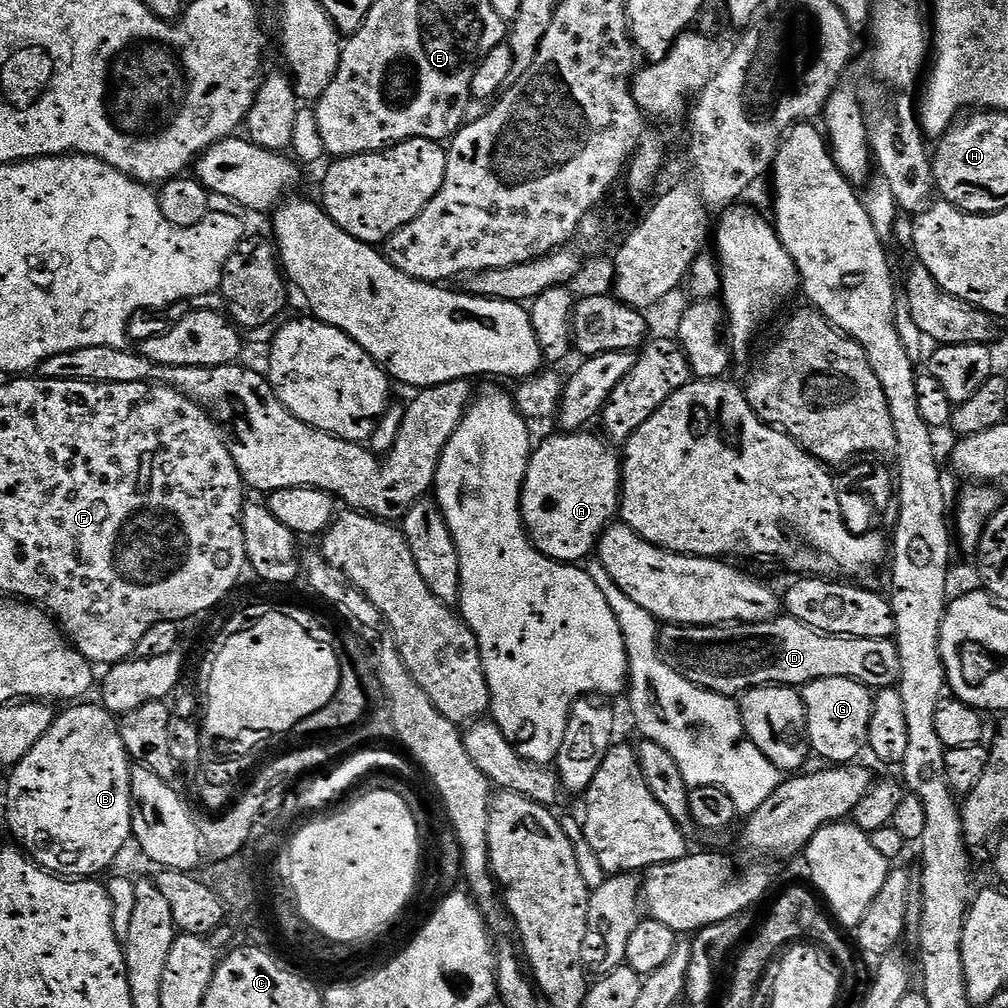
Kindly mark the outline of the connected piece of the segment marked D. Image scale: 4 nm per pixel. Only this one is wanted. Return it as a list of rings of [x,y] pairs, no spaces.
[[[787,614],[757,624],[665,624],[656,645],[666,666],[678,670],[682,678],[733,698],[750,688],[803,686],[822,678],[850,678],[873,690],[895,688],[900,682],[895,639],[827,636]]]

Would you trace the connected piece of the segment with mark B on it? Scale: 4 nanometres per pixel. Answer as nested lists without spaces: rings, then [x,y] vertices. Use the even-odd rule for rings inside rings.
[[[80,702],[75,706],[68,706],[65,712],[61,711],[56,717],[56,721],[50,726],[50,730],[46,730],[46,734],[42,734],[42,738],[38,738],[38,742],[34,742],[34,750],[30,750],[30,754],[26,754],[26,758],[22,758],[15,764],[11,769],[12,777],[8,780],[8,828],[12,831],[12,836],[17,840],[15,843],[19,845],[21,849],[26,853],[29,860],[32,863],[37,864],[40,868],[44,869],[45,872],[51,872],[57,876],[63,876],[65,878],[96,878],[101,874],[99,872],[104,872],[116,859],[120,856],[120,851],[123,850],[127,844],[133,839],[132,834],[132,795],[130,794],[130,782],[132,781],[132,769],[133,765],[130,763],[130,757],[126,746],[122,742],[122,734],[120,733],[120,726],[117,717],[113,713],[109,712],[107,708],[101,706],[99,703],[93,702],[93,704],[84,704],[88,702]]]

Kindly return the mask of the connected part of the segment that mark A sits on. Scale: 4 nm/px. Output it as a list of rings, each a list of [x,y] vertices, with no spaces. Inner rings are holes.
[[[585,430],[555,434],[541,444],[539,441],[528,460],[524,489],[520,491],[520,517],[524,519],[528,539],[542,555],[550,557],[557,564],[579,565],[587,561],[595,553],[600,535],[617,519],[620,510],[621,457],[612,453],[613,445],[607,439],[599,435],[591,436],[590,433]]]

